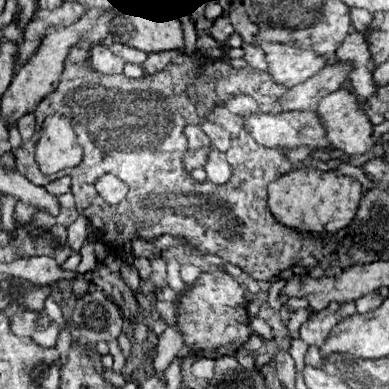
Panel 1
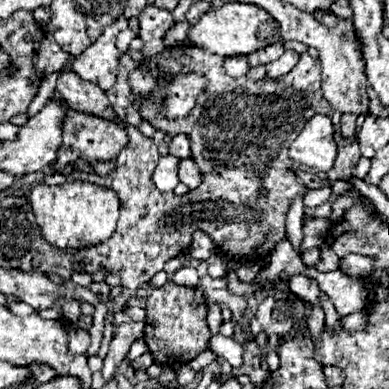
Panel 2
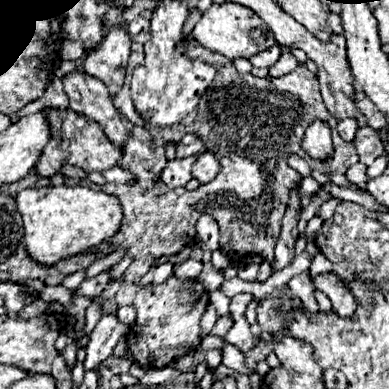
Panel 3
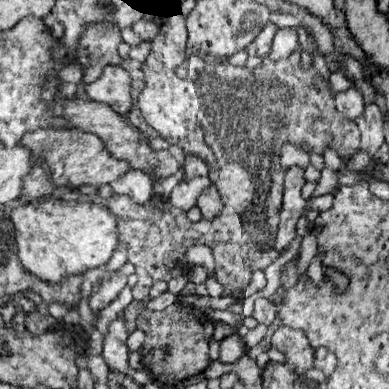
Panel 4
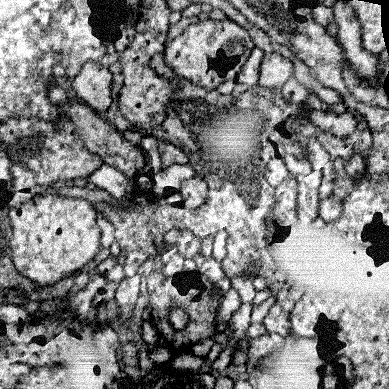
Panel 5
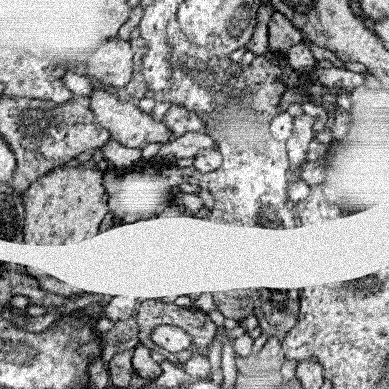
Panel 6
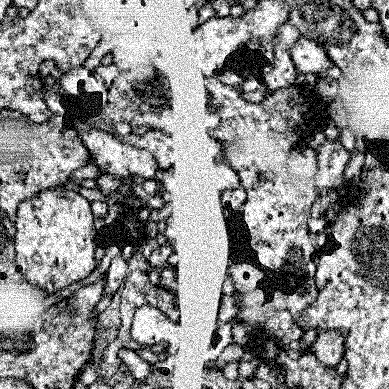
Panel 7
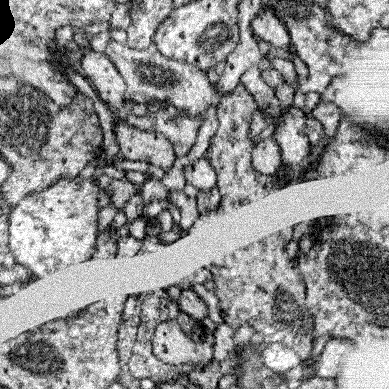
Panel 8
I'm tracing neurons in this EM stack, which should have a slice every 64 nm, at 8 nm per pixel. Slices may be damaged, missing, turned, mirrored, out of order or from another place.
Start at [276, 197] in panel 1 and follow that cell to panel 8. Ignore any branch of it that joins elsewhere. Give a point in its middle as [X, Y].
[52, 226]

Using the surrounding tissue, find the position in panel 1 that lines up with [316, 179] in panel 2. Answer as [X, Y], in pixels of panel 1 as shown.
[61, 182]

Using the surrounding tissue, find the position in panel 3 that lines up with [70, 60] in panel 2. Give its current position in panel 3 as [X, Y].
[79, 54]

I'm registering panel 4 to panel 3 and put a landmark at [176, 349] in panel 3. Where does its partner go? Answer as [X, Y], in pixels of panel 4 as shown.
[189, 371]

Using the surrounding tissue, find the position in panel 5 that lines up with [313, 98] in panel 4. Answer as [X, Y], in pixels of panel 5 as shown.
[304, 121]

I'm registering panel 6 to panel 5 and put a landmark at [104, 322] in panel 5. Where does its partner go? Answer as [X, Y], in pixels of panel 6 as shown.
[93, 340]

